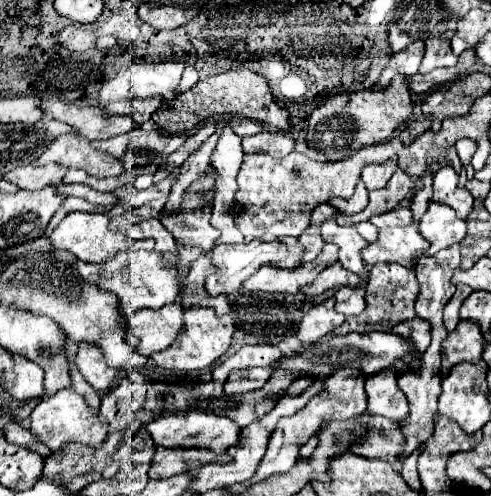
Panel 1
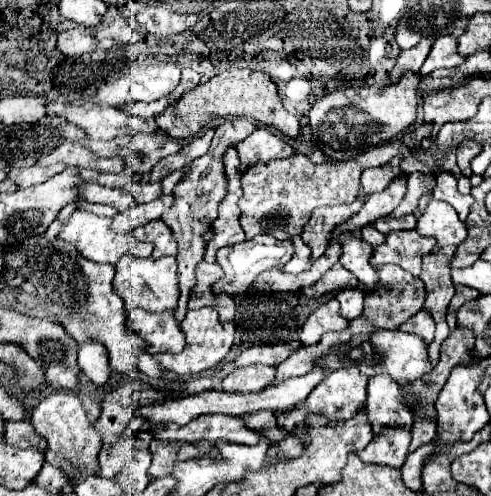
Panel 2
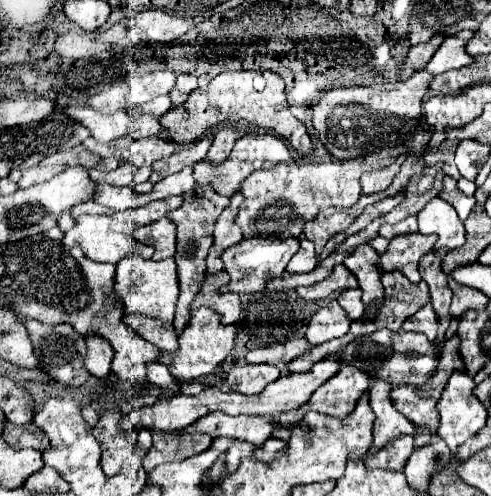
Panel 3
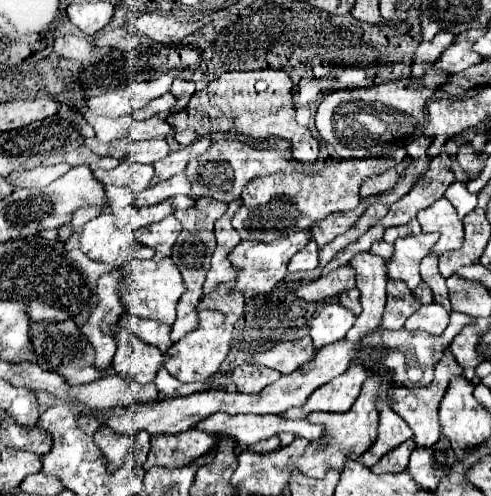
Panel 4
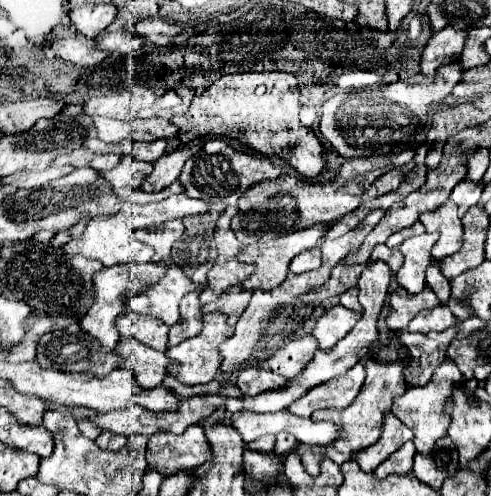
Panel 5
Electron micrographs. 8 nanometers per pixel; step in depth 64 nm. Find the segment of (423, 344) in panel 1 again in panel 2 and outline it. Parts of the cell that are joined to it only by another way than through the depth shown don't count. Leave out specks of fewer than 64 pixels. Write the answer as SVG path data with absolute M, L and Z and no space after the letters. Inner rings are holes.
M424 308L416 316L412 316L412 320L404 322L400 326L400 330L410 332L410 334L418 334L424 338L426 344L430 344L434 338L434 320L432 320L432 316L428 316L428 310Z

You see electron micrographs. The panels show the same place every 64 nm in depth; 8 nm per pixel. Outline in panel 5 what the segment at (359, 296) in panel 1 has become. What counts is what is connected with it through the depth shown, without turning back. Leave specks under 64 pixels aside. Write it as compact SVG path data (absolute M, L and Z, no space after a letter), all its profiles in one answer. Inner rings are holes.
M350 288L348 292L344 292L344 294L340 296L340 304L342 304L344 308L354 310L354 312L362 312L362 306L360 306L360 302L358 302L358 292L356 292L356 288Z

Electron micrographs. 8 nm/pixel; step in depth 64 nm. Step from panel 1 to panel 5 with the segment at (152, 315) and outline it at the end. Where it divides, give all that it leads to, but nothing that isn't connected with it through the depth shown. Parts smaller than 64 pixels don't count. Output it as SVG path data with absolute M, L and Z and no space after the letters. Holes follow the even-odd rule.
M128 312L116 318L116 328L120 336L134 338L154 350L166 352L168 348L168 326L154 316L142 316L136 312Z

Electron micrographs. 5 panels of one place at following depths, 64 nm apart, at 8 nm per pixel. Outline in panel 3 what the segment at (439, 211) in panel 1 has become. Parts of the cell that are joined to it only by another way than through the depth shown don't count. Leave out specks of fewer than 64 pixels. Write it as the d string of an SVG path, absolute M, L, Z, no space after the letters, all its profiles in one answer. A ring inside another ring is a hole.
M440 198L430 200L426 208L418 212L418 226L422 234L438 236L436 248L460 248L466 240L464 224L456 216L456 210Z

